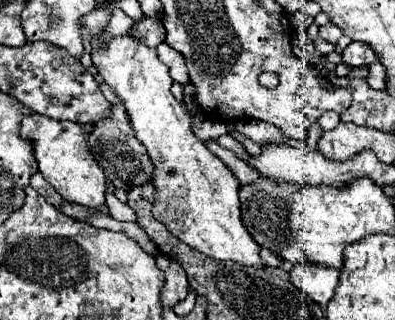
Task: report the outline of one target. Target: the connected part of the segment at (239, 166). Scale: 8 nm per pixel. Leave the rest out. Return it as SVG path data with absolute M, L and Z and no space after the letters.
M216 139L208 140L206 146L212 153L226 163L226 167L228 167L228 169L234 173L234 177L240 181L240 185L252 185L252 183L258 179L254 167L248 167L248 165L246 165L244 161L240 161L232 151L222 149Z

